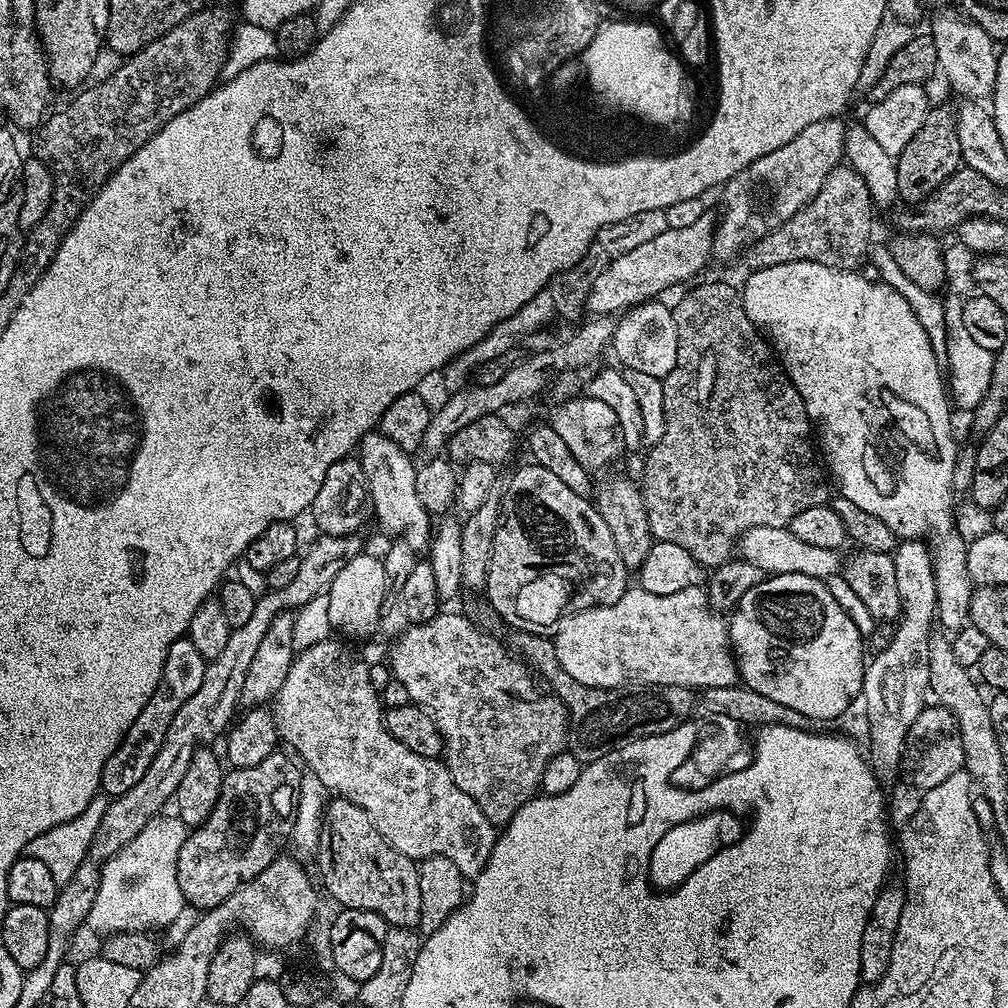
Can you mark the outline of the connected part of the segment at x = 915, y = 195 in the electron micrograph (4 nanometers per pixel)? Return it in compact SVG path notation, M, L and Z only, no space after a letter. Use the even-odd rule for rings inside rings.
M929 107L926 114L926 122L922 122L922 130L906 142L906 150L902 150L896 157L896 169L898 170L897 197L901 201L909 200L909 205L915 206L921 200L925 200L946 178L950 178L962 167L958 134L956 133L957 117L951 108Z

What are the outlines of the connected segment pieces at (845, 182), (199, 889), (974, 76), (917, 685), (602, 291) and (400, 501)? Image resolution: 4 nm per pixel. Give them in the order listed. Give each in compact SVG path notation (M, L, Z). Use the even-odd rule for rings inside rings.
M838 166L822 182L822 188L794 218L778 226L746 249L749 269L769 268L786 262L818 262L822 266L856 270L864 255L869 255L868 227L874 207L870 190L851 166Z
M216 804L212 807L211 814L201 823L204 825L197 832L189 831L178 854L178 886L185 901L199 910L217 908L222 902L226 902L226 898L230 898L243 884L262 874L262 870L270 867L278 856L278 852L264 838L260 838L254 847L248 848L248 852L224 852L224 848L228 848L228 844L224 844L224 820L228 820L228 808L224 808L224 804Z
M944 12L932 24L930 35L934 42L934 50L938 50L938 68L953 88L961 92L964 98L991 97L996 86L996 62L998 48L990 34L982 30L967 15L955 16L952 12Z
M923 539L899 541L891 555L897 579L901 613L893 629L890 645L875 653L864 667L861 701L868 720L870 754L867 760L876 781L886 790L902 776L905 738L929 697L929 638L934 631L934 612L938 610L932 554Z
M706 214L690 226L679 230L668 228L651 242L645 242L627 254L611 257L602 274L590 281L586 292L587 311L592 311L589 313L593 317L620 314L634 304L659 297L659 292L675 284L687 285L687 280L698 275L708 259L713 259L712 237L716 235L716 226L717 221Z
M373 430L361 438L358 459L371 507L376 507L376 516L380 519L379 531L392 538L402 538L417 554L423 553L429 547L434 524L428 521L428 507L422 498L418 498L417 465L412 464L413 457L402 446L398 446L398 442L390 442L390 438L383 436L379 430Z

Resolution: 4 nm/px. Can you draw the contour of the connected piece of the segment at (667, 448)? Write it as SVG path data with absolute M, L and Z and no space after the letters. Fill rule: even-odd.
M700 284L697 288L691 288L692 287L689 287L687 289L689 292L686 293L677 304L674 304L674 307L672 308L674 326L678 330L678 362L674 362L674 370L670 370L670 374L666 374L662 381L662 398L664 399L664 433L657 444L651 445L651 447L647 449L648 457L644 460L644 484L642 480L642 493L653 541L665 540L666 542L674 542L678 546L682 546L682 550L688 550L692 557L700 563L701 568L705 570L713 570L719 567L720 564L733 559L734 553L738 548L738 541L747 528L757 528L758 526L778 526L779 528L787 528L788 523L791 522L795 516L802 514L802 510L810 510L810 506L818 506L819 504L825 503L825 501L829 499L829 496L828 488L824 485L824 476L826 480L825 469L821 467L821 465L821 469L816 465L816 456L818 460L818 452L814 447L814 429L812 421L809 420L808 415L806 414L806 406L802 402L798 390L790 382L790 378L785 374L784 369L780 367L777 357L774 355L773 349L770 347L767 339L762 335L760 329L754 327L750 322L750 318L744 309L744 301L741 293L737 291L737 289L735 292L735 290L728 284Z

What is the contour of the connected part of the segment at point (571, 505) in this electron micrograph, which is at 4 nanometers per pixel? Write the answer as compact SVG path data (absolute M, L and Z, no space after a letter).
M527 462L508 480L508 489L502 492L500 502L500 517L498 518L498 530L494 530L494 554L490 554L490 570L488 571L488 582L486 585L486 593L488 592L488 600L492 603L492 608L505 620L508 624L516 624L512 626L527 626L532 630L544 630L544 627L555 625L569 611L568 599L575 594L576 588L584 588L588 584L588 600L587 607L599 608L601 604L613 604L618 602L618 598L622 598L622 594L628 591L630 587L629 569L624 567L622 562L622 554L618 554L618 546L614 546L614 538L610 534L606 522L602 522L602 514L598 514L595 503L587 496L579 496L565 482L555 474L550 474L545 466L540 466L535 462Z

